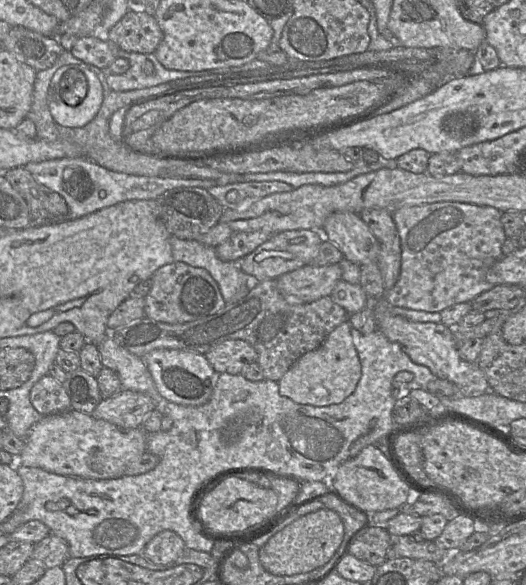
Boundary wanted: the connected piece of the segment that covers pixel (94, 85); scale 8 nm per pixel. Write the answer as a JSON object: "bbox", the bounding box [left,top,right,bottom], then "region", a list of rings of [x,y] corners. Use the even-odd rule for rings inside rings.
{"bbox":[49,64,103,128],"region":[[[86,64],[66,65],[53,75],[49,89],[49,110],[54,120],[61,126],[79,128],[88,124],[98,113],[103,101],[103,87],[96,73]],[[70,69],[82,72],[87,80],[88,91],[84,100],[77,106],[69,106],[59,95],[59,84],[63,75]]]}

